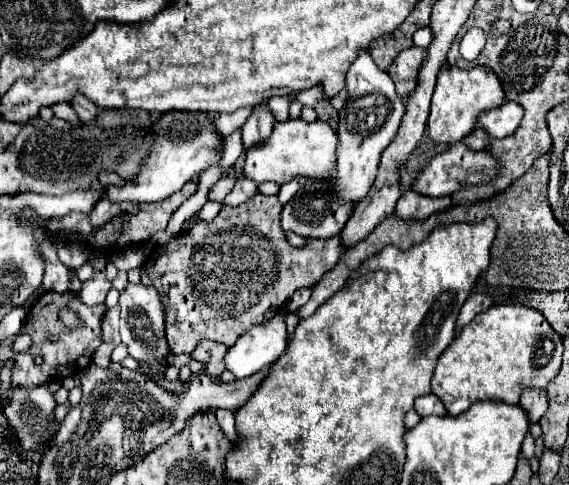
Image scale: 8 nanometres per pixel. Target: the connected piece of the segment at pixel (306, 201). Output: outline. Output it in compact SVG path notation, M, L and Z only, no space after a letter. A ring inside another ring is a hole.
M334 175L330 181L312 181L312 179L302 179L302 189L298 191L298 195L294 195L282 211L282 229L284 231L294 231L298 235L304 237L330 237L330 235L338 235L342 231L342 227L346 225L346 221L352 215L352 203L340 203L338 193L332 191L334 187Z

